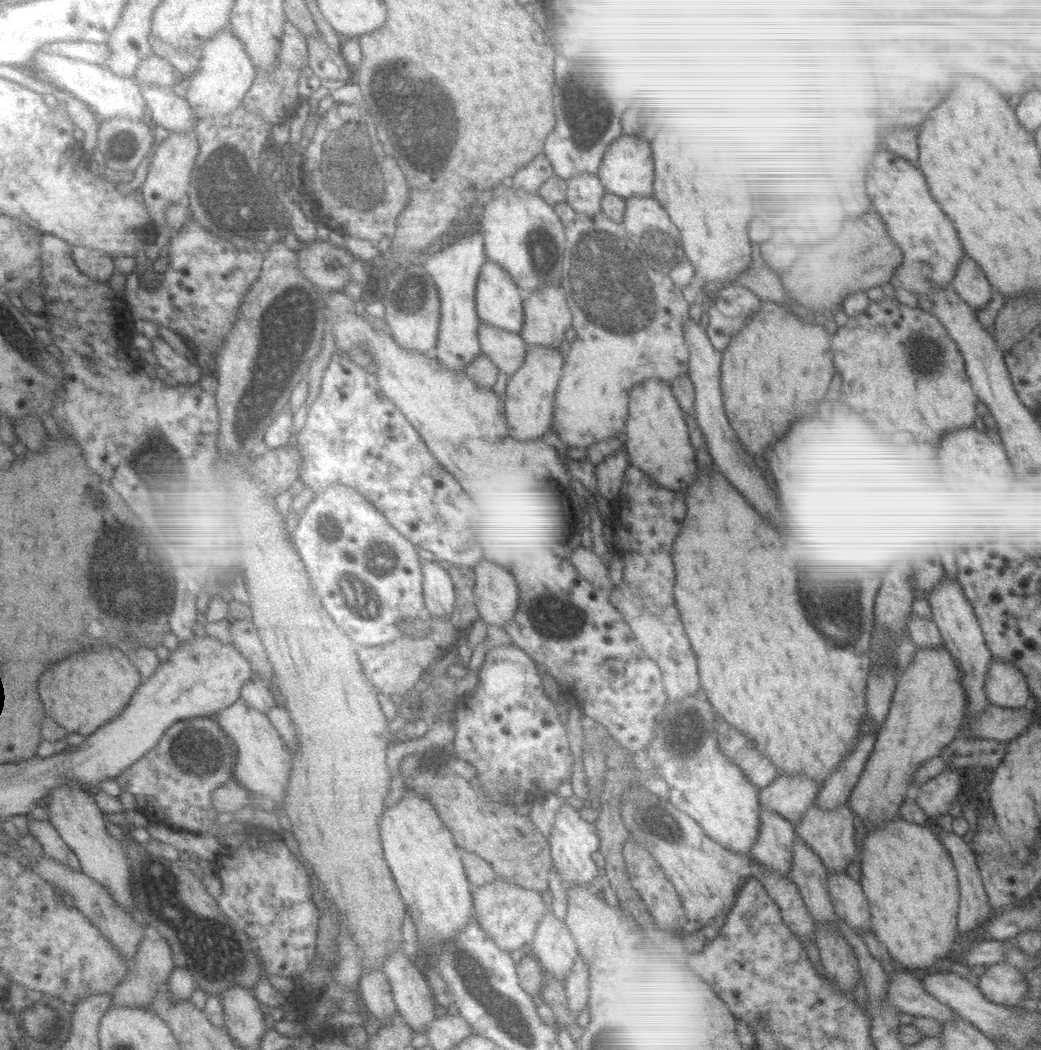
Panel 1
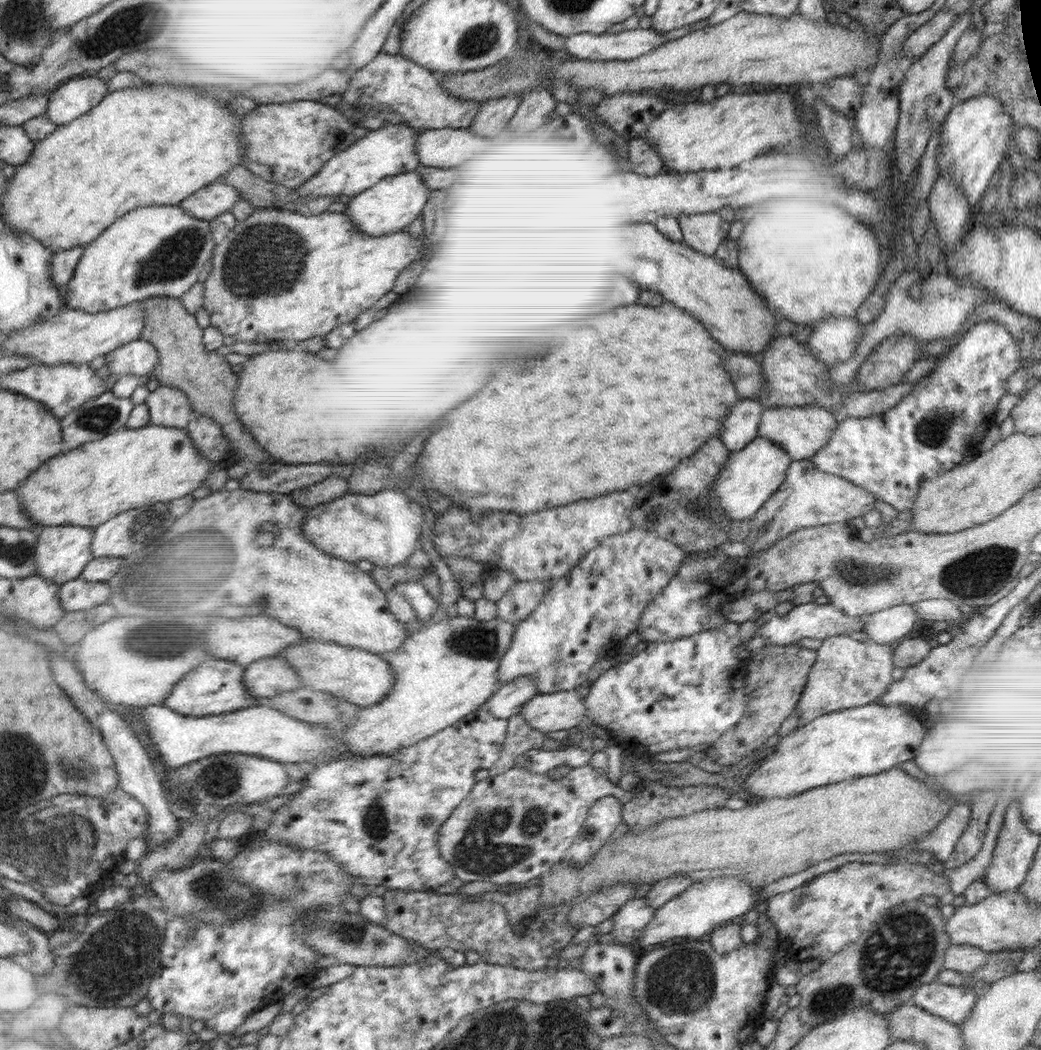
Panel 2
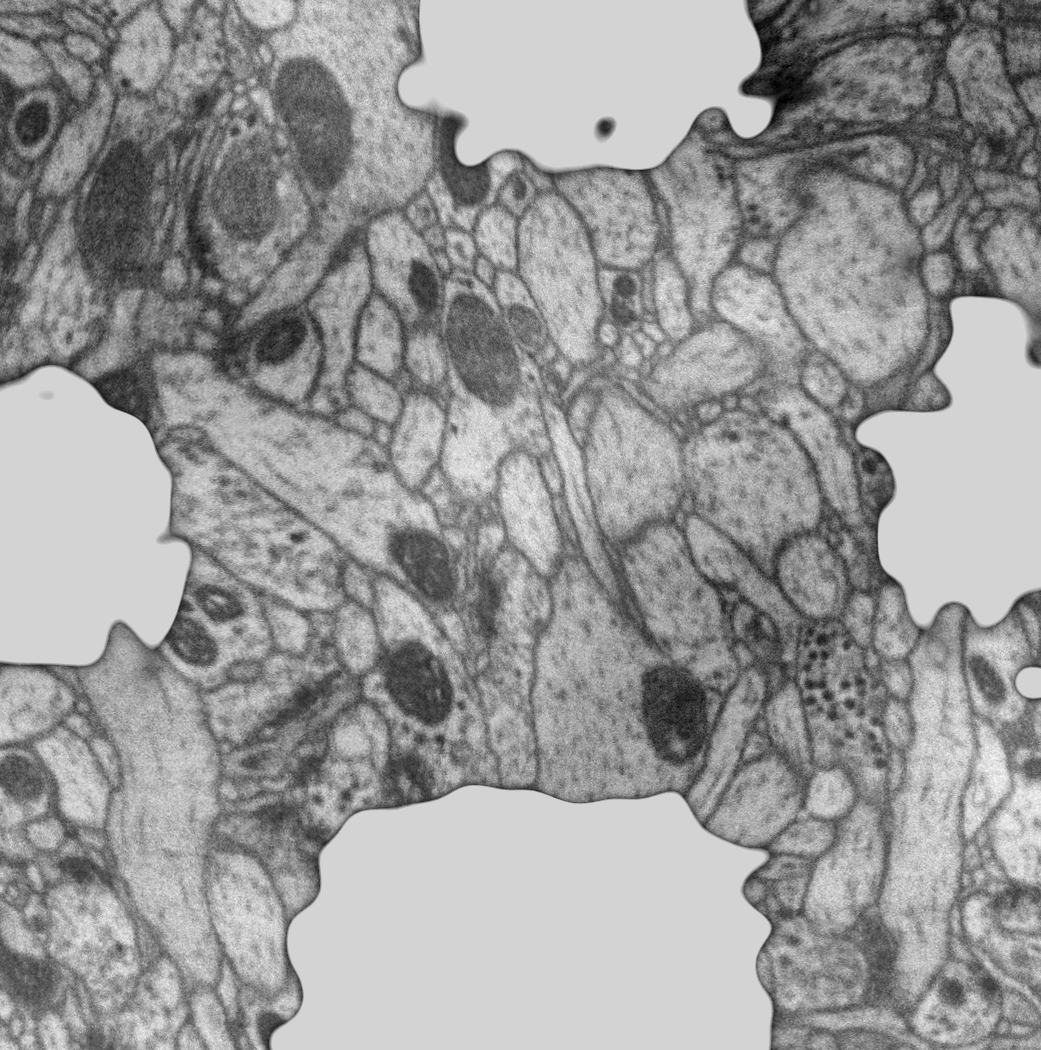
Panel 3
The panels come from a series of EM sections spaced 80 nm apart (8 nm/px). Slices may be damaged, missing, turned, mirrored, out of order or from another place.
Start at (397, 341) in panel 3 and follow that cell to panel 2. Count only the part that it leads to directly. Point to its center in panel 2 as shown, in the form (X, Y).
(211, 692)

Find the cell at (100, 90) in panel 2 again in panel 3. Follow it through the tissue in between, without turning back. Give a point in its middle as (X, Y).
(937, 270)

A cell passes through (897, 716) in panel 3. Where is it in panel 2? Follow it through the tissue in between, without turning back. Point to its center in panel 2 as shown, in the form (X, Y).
(537, 108)

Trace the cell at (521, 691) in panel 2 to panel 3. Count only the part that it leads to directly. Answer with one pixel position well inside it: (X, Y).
(357, 581)

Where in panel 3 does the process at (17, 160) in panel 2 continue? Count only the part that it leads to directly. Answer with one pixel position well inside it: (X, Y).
(923, 206)

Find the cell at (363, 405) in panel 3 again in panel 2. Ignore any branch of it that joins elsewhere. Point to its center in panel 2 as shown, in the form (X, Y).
(269, 676)

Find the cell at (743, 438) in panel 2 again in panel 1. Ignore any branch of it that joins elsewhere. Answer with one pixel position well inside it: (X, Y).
(790, 797)

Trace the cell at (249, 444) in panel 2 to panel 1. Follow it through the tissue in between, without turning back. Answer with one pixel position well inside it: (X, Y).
(861, 257)

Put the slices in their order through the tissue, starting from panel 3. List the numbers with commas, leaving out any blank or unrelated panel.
3, 1, 2

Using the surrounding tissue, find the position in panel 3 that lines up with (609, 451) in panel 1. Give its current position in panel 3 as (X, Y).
(485, 525)

